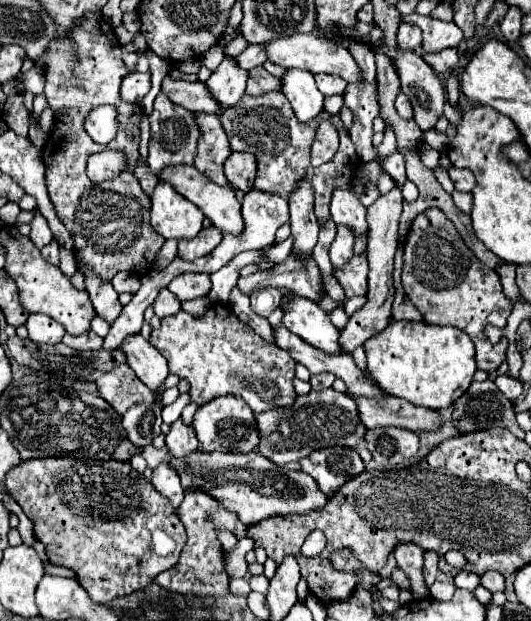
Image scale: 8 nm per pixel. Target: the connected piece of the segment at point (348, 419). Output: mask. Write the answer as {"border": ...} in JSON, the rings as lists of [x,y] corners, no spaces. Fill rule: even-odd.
{"border":[[[331,388],[321,392],[311,390],[305,396],[297,396],[287,410],[267,410],[257,414],[257,428],[261,430],[261,446],[257,446],[257,450],[277,466],[299,462],[319,448],[359,446],[363,444],[367,430],[359,420],[357,404],[347,394],[337,394]]]}

